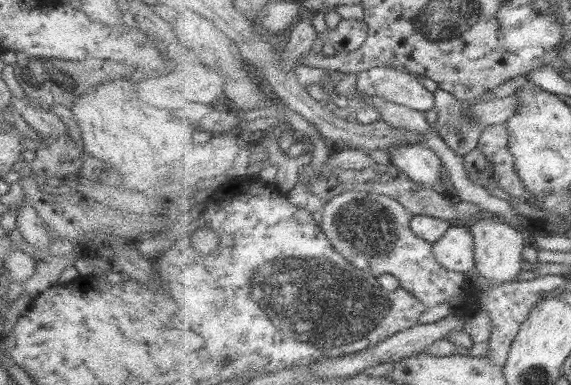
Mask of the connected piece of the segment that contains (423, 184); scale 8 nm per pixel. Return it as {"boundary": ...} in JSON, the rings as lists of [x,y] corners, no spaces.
{"boundary":[[[425,143],[389,148],[386,152],[392,164],[422,189],[433,188],[436,182],[442,184],[441,172],[444,172],[444,164],[434,151],[427,148]]]}

